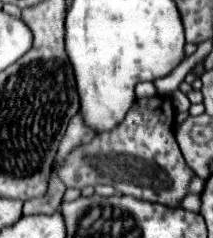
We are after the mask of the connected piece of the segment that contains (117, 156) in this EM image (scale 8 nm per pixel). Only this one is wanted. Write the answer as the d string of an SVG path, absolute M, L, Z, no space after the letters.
M154 96L154 98L142 98L136 100L134 106L128 110L126 118L110 132L104 132L102 136L96 136L88 146L80 146L80 150L74 150L68 154L64 166L60 166L60 178L64 178L64 184L68 188L84 188L84 186L96 186L96 184L110 184L120 194L130 194L134 198L146 200L146 202L158 202L168 208L180 208L180 202L188 194L190 180L196 176L174 138L174 108L168 96Z

